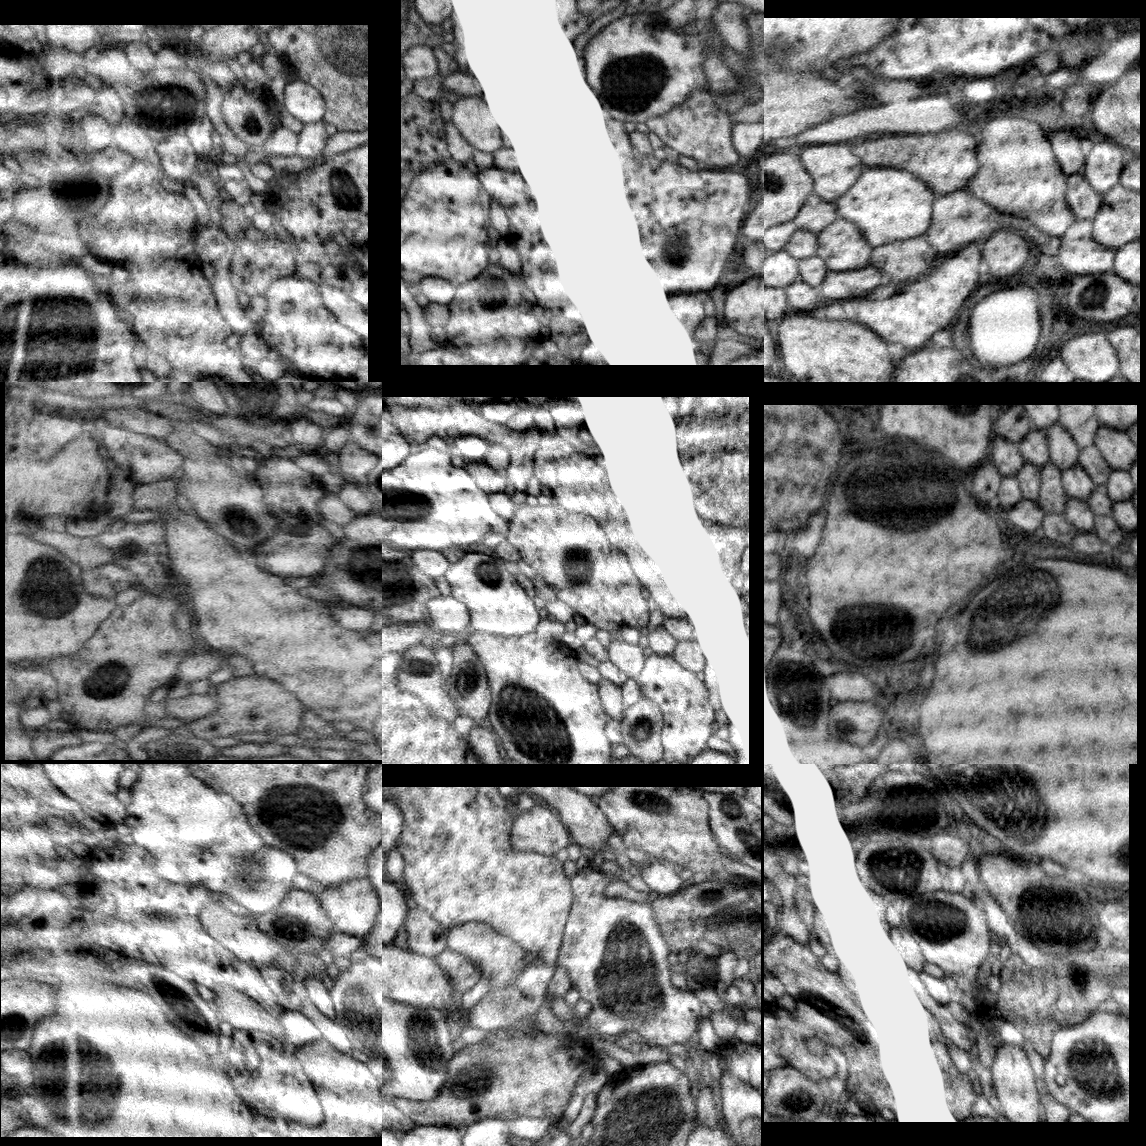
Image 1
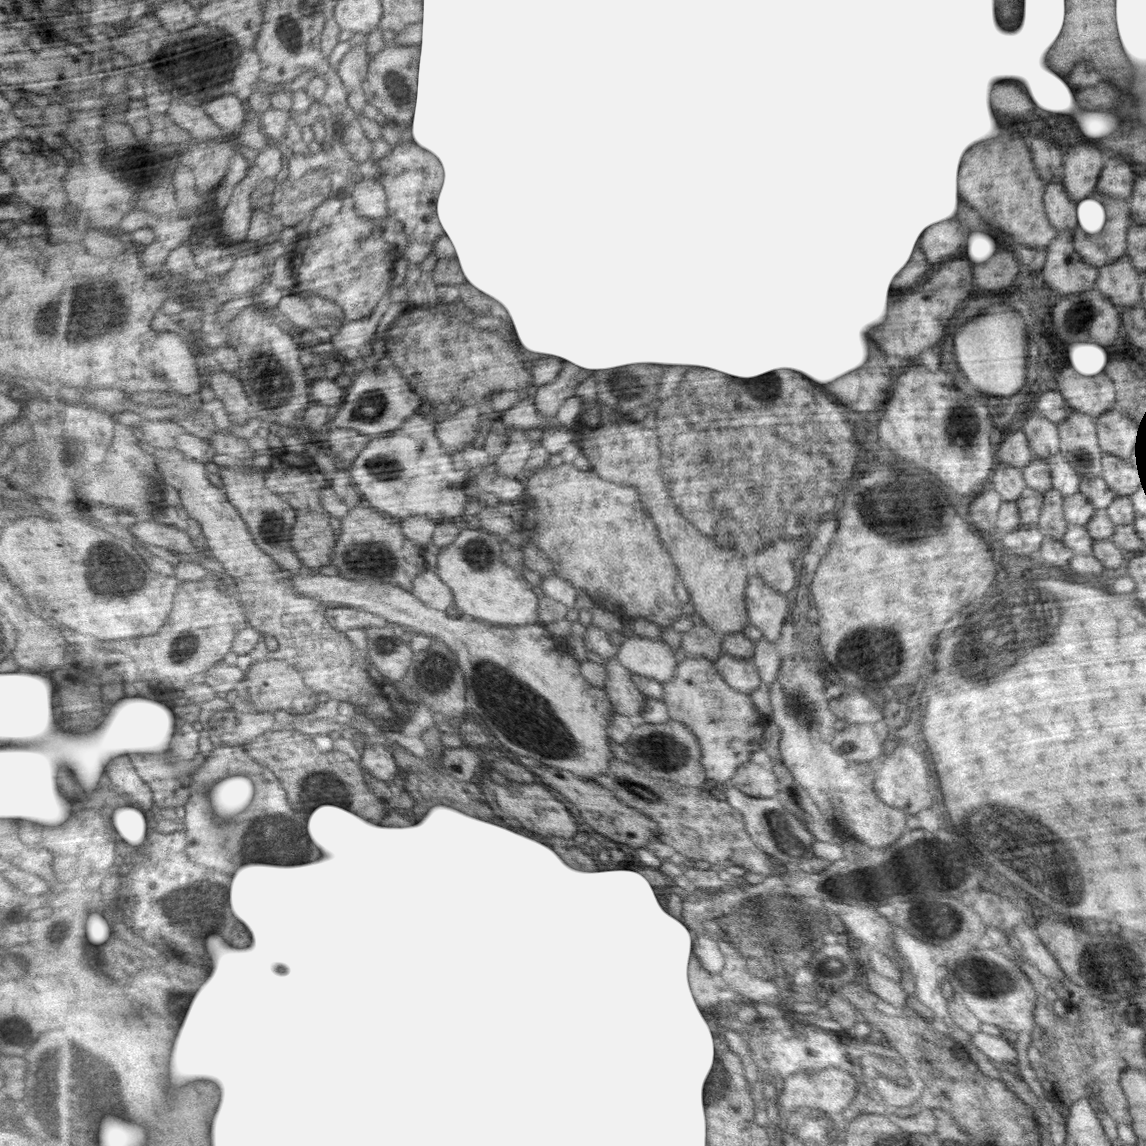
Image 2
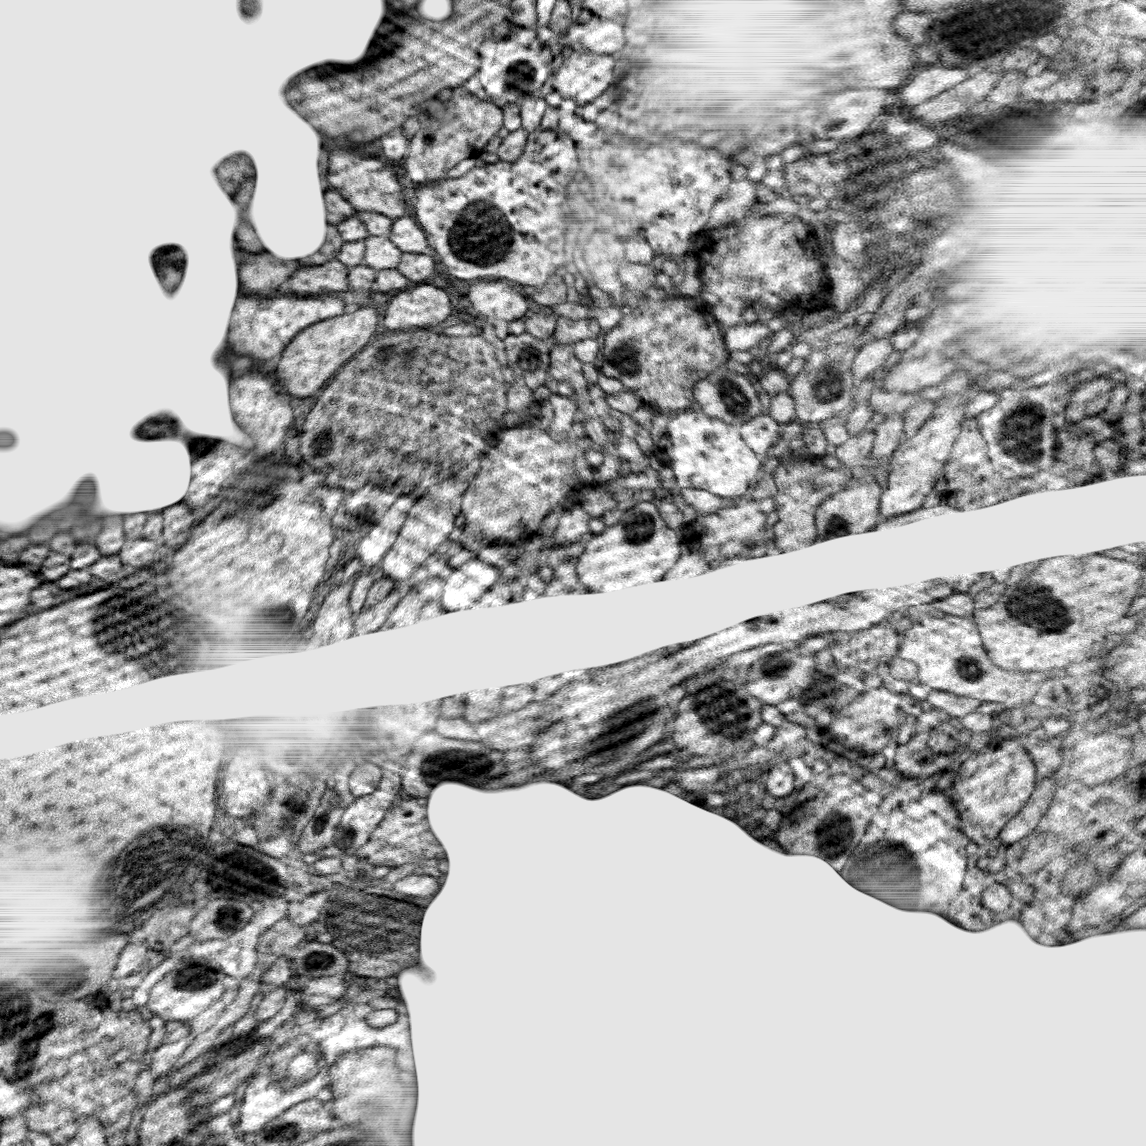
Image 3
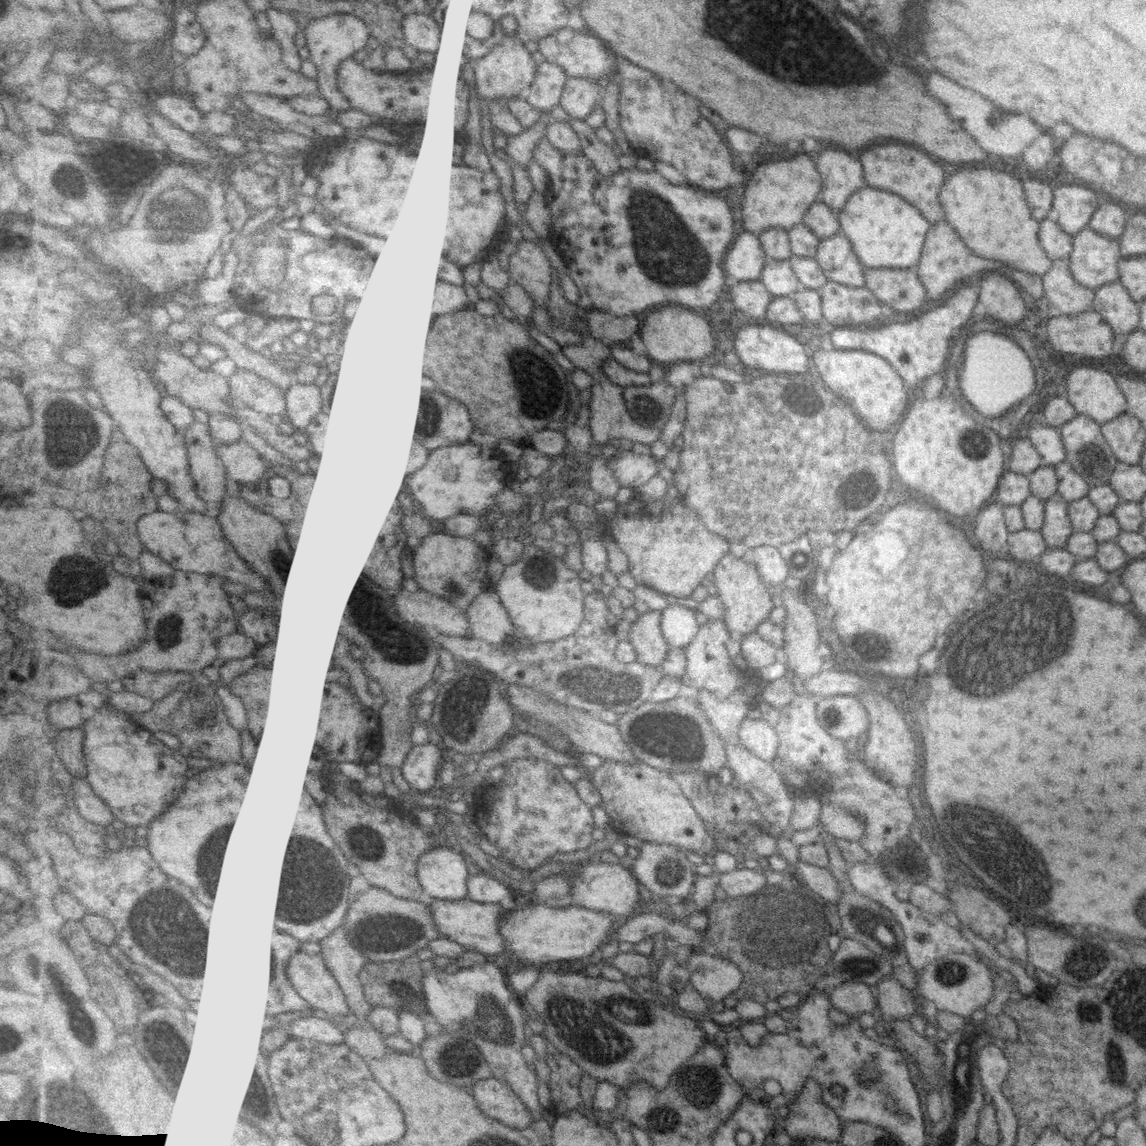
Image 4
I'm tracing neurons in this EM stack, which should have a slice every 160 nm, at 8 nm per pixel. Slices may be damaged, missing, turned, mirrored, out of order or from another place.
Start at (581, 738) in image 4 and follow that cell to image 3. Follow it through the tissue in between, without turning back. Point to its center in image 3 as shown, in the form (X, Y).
(409, 835)

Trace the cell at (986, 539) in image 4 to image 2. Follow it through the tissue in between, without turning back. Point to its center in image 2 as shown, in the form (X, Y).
(982, 510)

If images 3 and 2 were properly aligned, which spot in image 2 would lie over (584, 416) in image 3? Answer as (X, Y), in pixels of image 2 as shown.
(547, 448)

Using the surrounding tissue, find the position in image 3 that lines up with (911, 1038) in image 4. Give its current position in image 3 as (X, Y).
(249, 1031)

